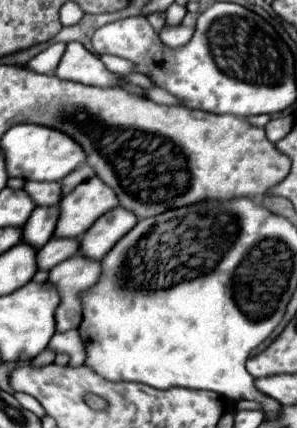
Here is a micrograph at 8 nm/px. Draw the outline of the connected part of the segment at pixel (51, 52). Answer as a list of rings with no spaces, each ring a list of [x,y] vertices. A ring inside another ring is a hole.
[[[55,42],[55,44],[51,44],[47,50],[43,50],[41,54],[37,54],[35,58],[31,58],[25,66],[27,66],[29,70],[43,72],[43,74],[53,72],[53,70],[57,68],[57,64],[59,64],[59,60],[61,60],[65,48],[67,48],[65,42]]]

